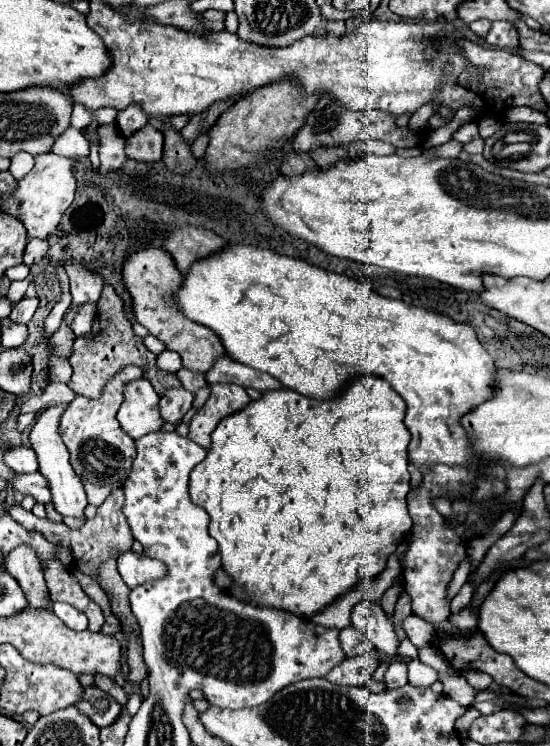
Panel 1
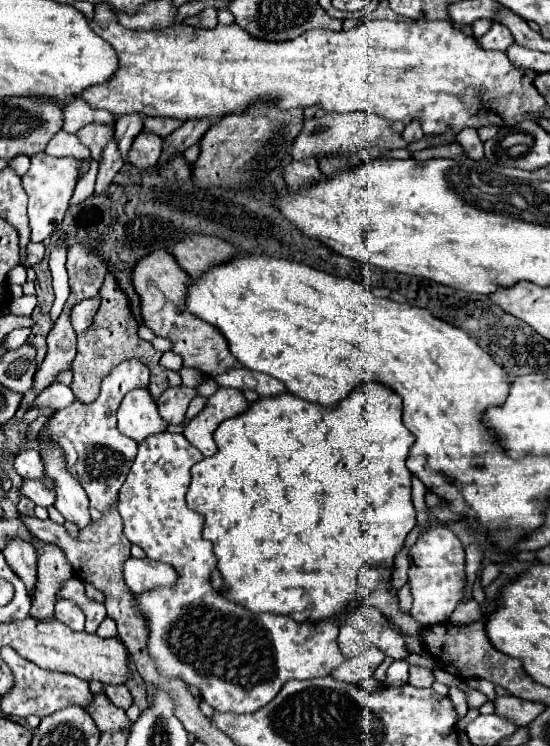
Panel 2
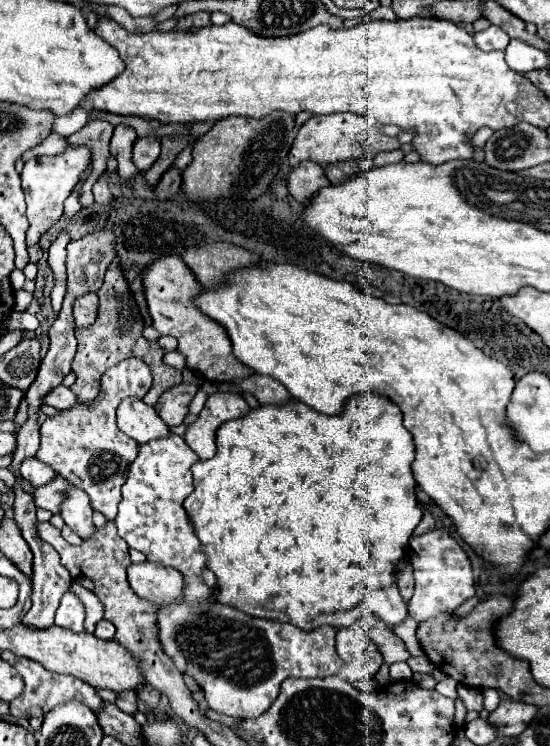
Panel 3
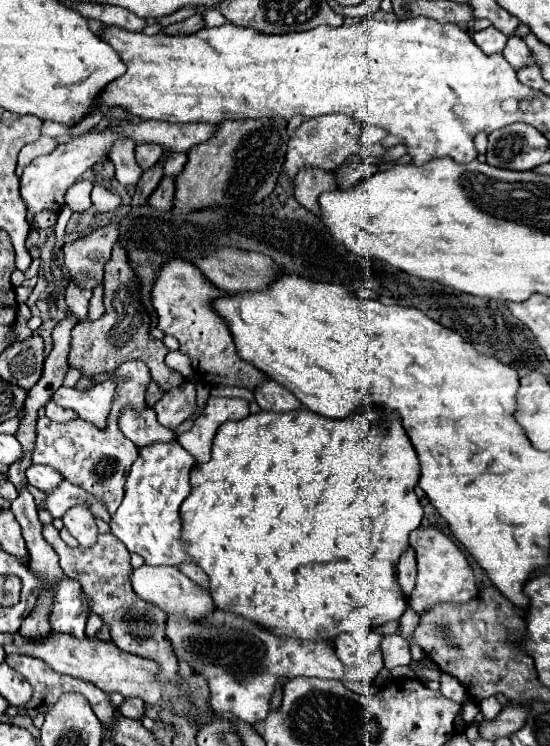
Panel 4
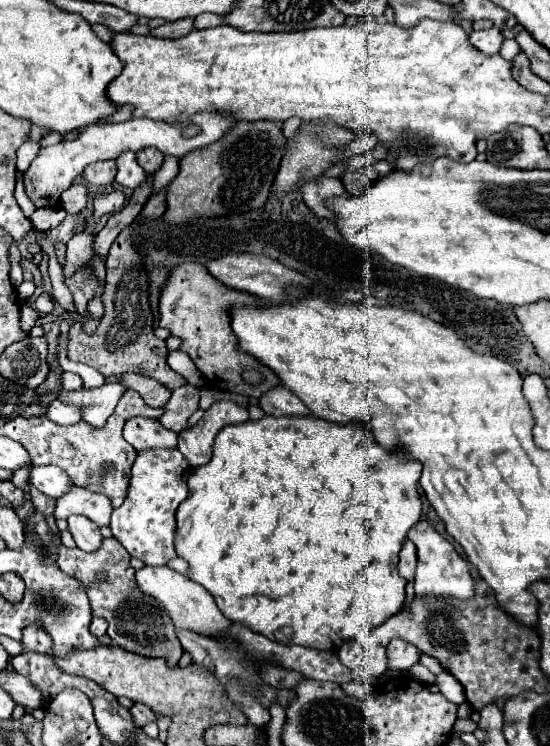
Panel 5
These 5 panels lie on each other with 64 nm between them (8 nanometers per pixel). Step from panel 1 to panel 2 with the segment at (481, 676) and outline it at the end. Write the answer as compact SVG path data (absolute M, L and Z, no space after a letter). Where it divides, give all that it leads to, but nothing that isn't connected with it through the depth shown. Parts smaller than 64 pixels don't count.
M468 680L468 684L470 684L472 688L476 688L476 690L480 690L482 694L486 694L486 698L488 698L490 702L496 700L496 692L494 692L494 684L492 684L492 682L488 682L488 680Z

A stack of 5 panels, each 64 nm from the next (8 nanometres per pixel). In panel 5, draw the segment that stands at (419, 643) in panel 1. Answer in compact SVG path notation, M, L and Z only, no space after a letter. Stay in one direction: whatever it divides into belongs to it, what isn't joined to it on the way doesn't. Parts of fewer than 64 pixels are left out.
M266 416L262 420L248 420L238 426L224 428L214 442L212 460L190 472L188 498L176 510L176 540L174 548L180 558L188 562L188 578L196 584L204 586L216 600L218 608L224 612L228 620L236 620L242 626L258 632L272 642L280 644L298 644L316 650L336 650L342 642L356 638L360 630L378 628L388 616L396 614L404 604L404 586L406 580L398 574L398 552L406 540L408 530L420 520L422 502L416 492L416 484L422 472L422 464L414 460L402 460L396 454L378 446L364 428L364 424L348 424L348 426L332 426L326 420L314 416Z

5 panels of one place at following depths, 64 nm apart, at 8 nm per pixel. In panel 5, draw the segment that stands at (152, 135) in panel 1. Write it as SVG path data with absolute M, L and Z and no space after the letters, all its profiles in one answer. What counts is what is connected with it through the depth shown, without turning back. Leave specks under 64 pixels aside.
M144 148L136 154L138 158L138 164L148 172L148 174L156 174L162 166L162 160L164 160L164 154L162 152L156 152L156 148Z

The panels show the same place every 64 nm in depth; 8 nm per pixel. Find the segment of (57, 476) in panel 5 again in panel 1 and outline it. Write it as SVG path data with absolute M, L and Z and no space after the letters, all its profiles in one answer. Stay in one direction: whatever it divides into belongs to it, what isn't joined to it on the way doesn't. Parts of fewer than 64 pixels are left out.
M20 446L20 448L12 448L8 450L8 454L4 456L4 462L18 474L32 474L38 472L38 460L36 460L36 452L32 448Z

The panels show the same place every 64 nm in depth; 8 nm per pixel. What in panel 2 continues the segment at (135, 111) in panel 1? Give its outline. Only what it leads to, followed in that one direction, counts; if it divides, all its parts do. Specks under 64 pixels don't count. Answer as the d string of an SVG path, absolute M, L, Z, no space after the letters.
M126 114L126 116L120 116L116 120L116 134L114 134L114 140L118 144L118 150L122 154L122 160L124 164L130 164L128 162L128 150L134 142L134 138L142 132L142 120L138 114Z

